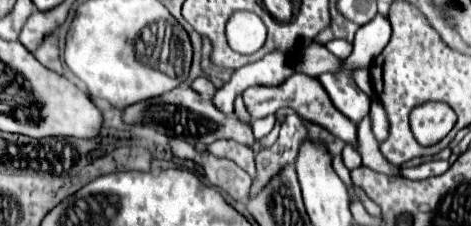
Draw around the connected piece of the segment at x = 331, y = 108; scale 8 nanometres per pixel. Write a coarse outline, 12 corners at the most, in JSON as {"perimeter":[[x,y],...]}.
{"perimeter":[[293,73],[243,93],[251,119],[295,109],[345,143],[357,125],[335,109],[317,77]]}

